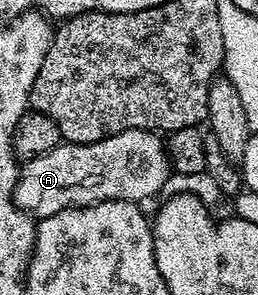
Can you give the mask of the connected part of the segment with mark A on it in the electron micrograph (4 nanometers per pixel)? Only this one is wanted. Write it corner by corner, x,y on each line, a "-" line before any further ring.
123,131
93,143
65,143
27,160
16,177
16,206
33,216
45,219
67,207
86,207
89,202
101,203
107,199
141,201
156,195
170,176
170,160
165,140
156,131

